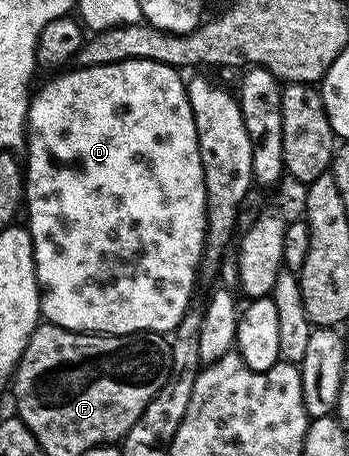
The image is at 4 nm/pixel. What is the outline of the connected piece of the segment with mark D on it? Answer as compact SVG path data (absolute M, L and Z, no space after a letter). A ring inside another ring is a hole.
M134 59L134 60L133 60L133 61L123 61L123 62L122 62L122 63L110 63L110 64L109 64L109 65L99 65L99 66L98 66L98 67L86 67L86 68L85 68L85 69L81 69L81 68L79 68L79 67L72 67L72 68L69 68L69 69L68 69L68 70L67 70L67 71L64 71L64 72L61 72L61 73L60 73L60 74L59 74L59 75L56 75L56 76L60 76L60 75L61 75L61 77L56 77L56 78L54 78L54 79L53 79L53 81L48 81L48 82L46 82L46 83L45 83L45 85L44 85L44 86L42 86L42 87L41 87L41 89L40 89L40 90L38 90L38 91L37 91L37 93L36 93L36 90L35 90L35 92L33 92L33 93L32 93L32 94L31 94L31 97L30 97L30 100L29 100L29 102L28 102L28 123L27 123L27 126L26 126L26 141L27 141L27 137L28 137L28 165L27 165L27 161L26 161L26 168L25 168L25 169L24 169L24 170L23 170L23 173L22 173L22 176L23 176L23 178L24 178L24 180L25 180L25 182L26 182L26 209L27 209L27 205L28 205L28 221L27 221L27 220L26 220L26 228L27 228L27 230L28 230L28 234L29 234L29 235L30 235L30 236L31 236L31 237L32 237L32 242L33 242L33 243L34 243L34 263L35 263L35 264L36 264L36 278L37 278L37 279L38 279L38 283L39 283L39 284L40 284L40 312L41 312L41 314L42 314L42 317L43 317L43 320L44 320L44 321L45 321L45 322L47 322L47 324L49 324L49 325L57 325L57 326L58 326L58 327L62 327L62 328L63 328L63 329L73 329L73 331L75 331L75 333L98 333L98 334L101 334L101 335L123 335L123 334L125 334L125 333L146 333L146 332L149 332L149 333L163 333L163 334L165 334L165 335L168 335L168 334L171 334L171 332L172 332L172 330L174 330L174 329L176 329L176 328L177 328L177 327L178 327L178 323L182 323L182 319L183 319L183 318L184 318L184 315L185 315L185 313L187 313L187 312L188 312L188 310L189 310L189 308L190 308L190 306L191 306L191 305L192 305L192 304L193 304L193 301L194 301L194 298L192 298L192 292L194 292L194 291L195 291L195 289L196 289L196 268L198 268L198 267L199 267L199 265L200 265L200 260L201 260L201 261L202 261L202 262L203 262L203 261L204 261L204 260L205 260L205 257L206 257L206 242L207 242L207 239L208 239L208 192L207 192L207 191L206 191L206 187L205 187L205 186L204 186L204 172L203 172L203 171L202 171L202 159L201 159L201 158L200 158L200 148L199 148L199 147L198 147L198 135L197 135L197 134L196 134L196 128L195 128L195 127L194 127L194 115L193 115L193 114L192 114L192 108L191 108L191 107L190 107L190 99L189 99L189 98L188 98L188 87L187 87L187 84L186 84L186 81L185 81L185 78L183 78L183 79L182 79L182 78L180 78L180 77L179 77L179 75L178 75L178 74L176 74L176 73L179 73L179 72L177 72L177 70L176 70L176 69L175 69L175 68L173 68L173 66L171 66L171 65L163 65L163 64L162 64L162 63L158 63L158 62L157 62L157 61L147 61L147 60L146 60L146 59Z

